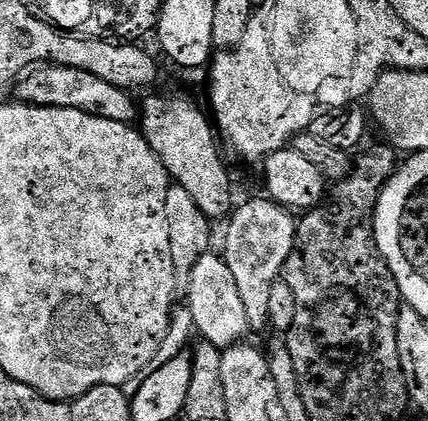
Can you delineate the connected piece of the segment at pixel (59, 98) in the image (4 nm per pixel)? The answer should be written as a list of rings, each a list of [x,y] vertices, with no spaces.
[[[45,63],[31,68],[17,82],[18,89],[17,100],[27,105],[39,105],[40,107],[60,107],[61,109],[75,109],[96,115],[100,119],[112,119],[112,123],[124,123],[125,125],[134,125],[139,116],[140,109],[129,92],[120,87],[112,87],[105,79],[99,79],[97,75],[88,75],[88,71],[76,71],[76,67],[64,67],[63,65],[47,65]]]

